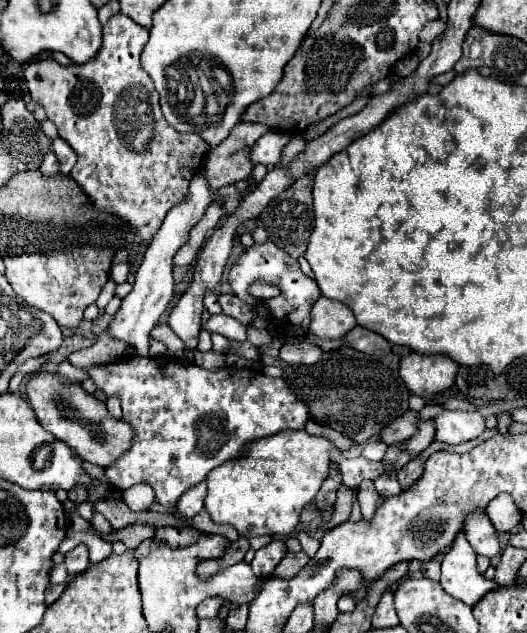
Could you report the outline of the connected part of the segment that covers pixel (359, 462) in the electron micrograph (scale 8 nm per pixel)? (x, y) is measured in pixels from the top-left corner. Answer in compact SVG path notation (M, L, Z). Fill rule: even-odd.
M355 457L355 459L343 459L341 463L341 475L343 475L343 483L357 489L361 485L361 481L365 479L375 479L383 473L381 463L373 463L367 461L365 457Z

